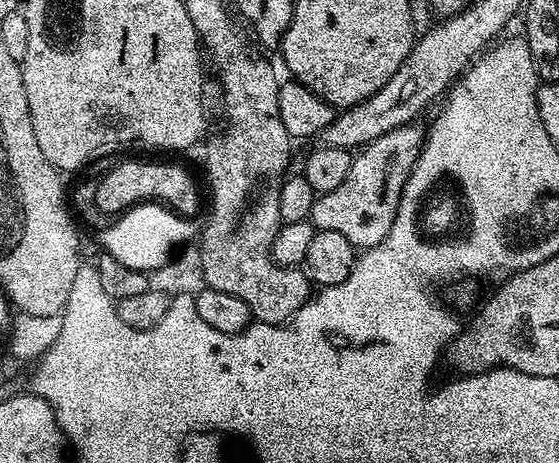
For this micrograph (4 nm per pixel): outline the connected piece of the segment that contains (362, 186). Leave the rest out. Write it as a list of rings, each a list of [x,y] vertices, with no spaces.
[[[414,122],[407,123],[403,127],[393,129],[377,141],[367,144],[352,158],[349,165],[349,174],[337,189],[329,193],[319,195],[311,210],[311,223],[316,231],[328,231],[329,233],[341,233],[341,237],[349,237],[349,241],[357,249],[376,247],[389,233],[393,225],[393,217],[397,217],[397,205],[401,201],[401,193],[405,189],[405,181],[409,181],[409,173],[413,173],[413,165],[423,152],[424,128],[417,127]]]

